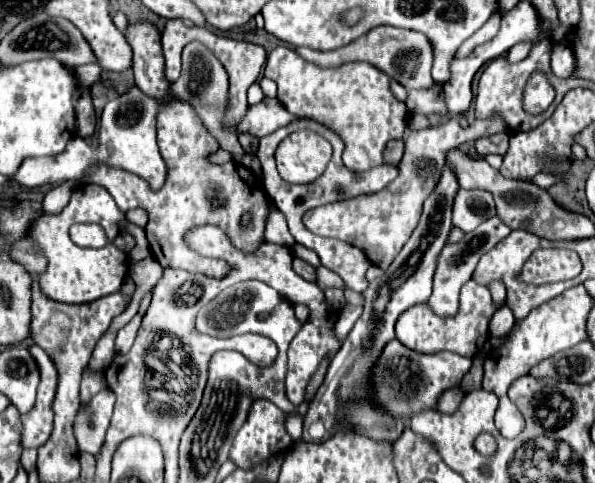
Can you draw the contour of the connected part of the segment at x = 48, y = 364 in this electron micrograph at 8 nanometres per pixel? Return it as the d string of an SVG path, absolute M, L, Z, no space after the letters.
M37 345L29 349L35 357L35 361L41 367L41 385L37 391L35 407L33 411L23 415L23 431L21 442L24 449L38 448L47 441L53 430L54 413L51 410L53 399L55 399L55 389L57 389L57 369L55 363L51 361L49 355Z

